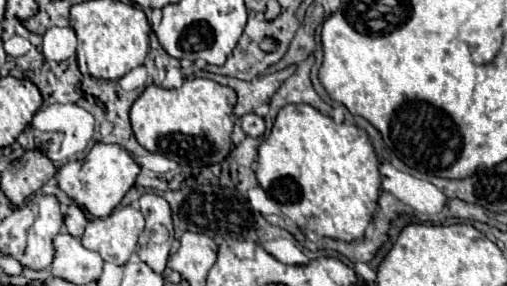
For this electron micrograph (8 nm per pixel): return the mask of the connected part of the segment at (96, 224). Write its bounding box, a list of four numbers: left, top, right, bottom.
[81,205,145,265]

